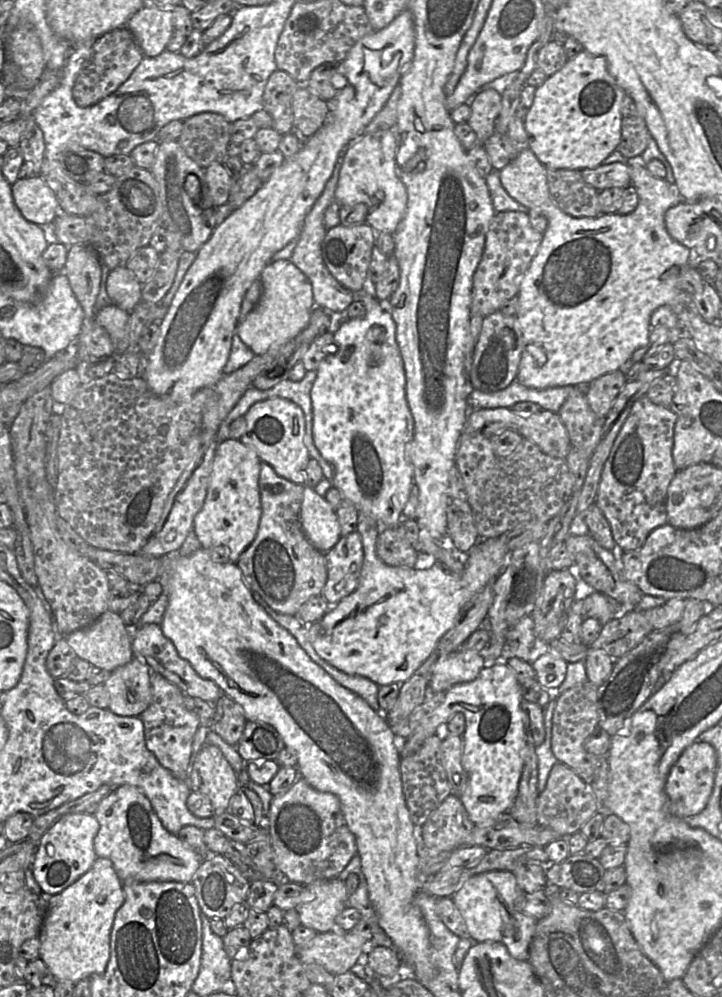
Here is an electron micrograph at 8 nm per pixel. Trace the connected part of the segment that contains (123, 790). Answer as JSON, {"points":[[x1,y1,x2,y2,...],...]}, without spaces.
{"points":[[122,785,112,789,94,816,100,826,94,838,95,853,112,861,122,882,189,883,203,861,190,846,163,827,149,799,137,787]]}

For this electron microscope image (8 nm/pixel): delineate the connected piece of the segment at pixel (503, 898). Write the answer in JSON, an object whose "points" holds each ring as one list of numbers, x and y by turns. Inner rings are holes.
{"points":[[490,871,470,877,451,898,465,922,467,935,472,941,503,943,513,958,528,961,529,946,538,920,516,909,516,901,522,894,527,893,522,893,512,871]]}

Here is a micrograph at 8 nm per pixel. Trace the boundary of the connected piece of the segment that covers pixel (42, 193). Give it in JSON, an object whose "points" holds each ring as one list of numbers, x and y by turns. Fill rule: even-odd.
{"points":[[41,175,11,184,14,202,23,217,37,225,50,225,60,212,58,200]]}

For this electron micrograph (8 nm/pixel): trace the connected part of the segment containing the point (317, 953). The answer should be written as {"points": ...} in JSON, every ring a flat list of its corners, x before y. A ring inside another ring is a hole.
{"points":[[333,930,318,933,311,941,297,948,300,961,305,964,316,963,334,975,343,974,354,966,362,953,345,939,345,932]]}

